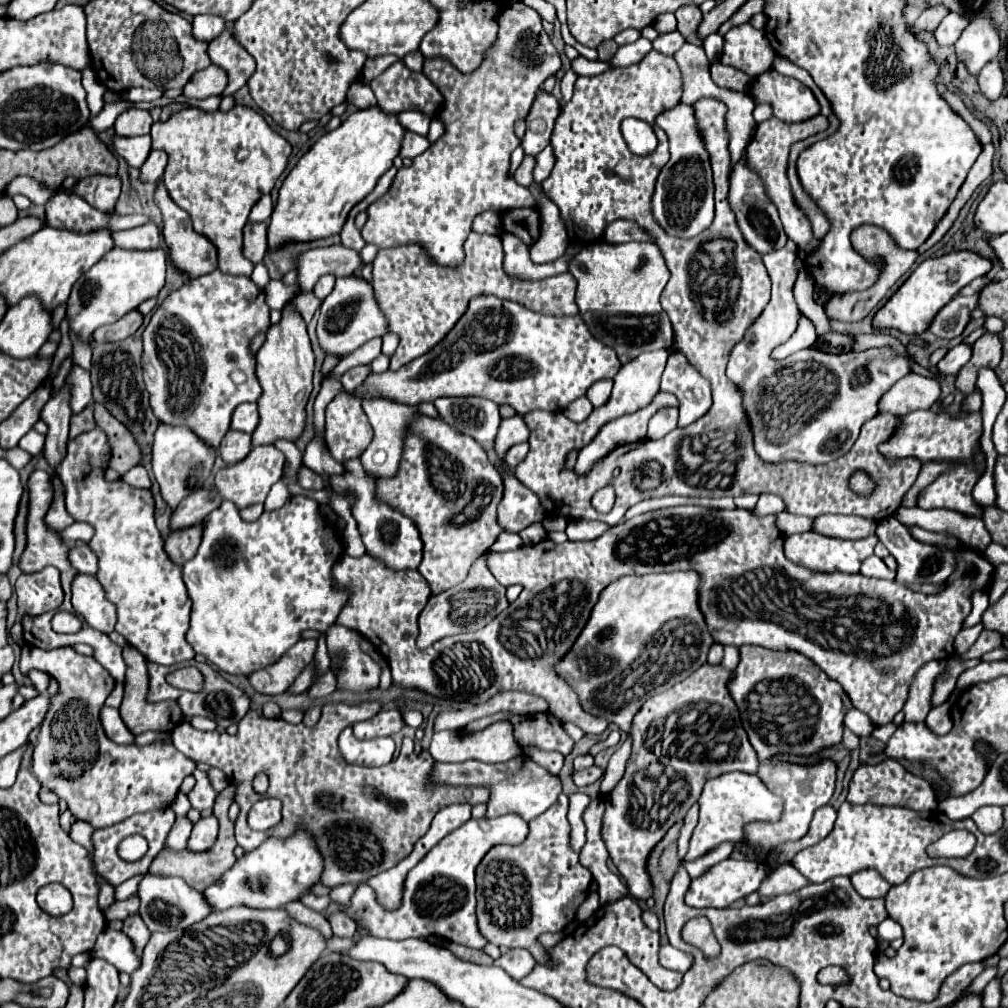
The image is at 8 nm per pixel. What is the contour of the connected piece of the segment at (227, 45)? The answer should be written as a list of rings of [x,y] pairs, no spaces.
[[[227,29],[209,43],[209,57],[213,65],[223,67],[229,75],[229,85],[221,94],[223,97],[239,91],[255,71],[255,59],[243,49],[243,45],[239,45],[239,41],[235,41],[233,33]]]

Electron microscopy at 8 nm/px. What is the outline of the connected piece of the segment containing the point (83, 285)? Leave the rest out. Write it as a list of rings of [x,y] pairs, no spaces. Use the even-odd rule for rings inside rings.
[[[115,247],[73,285],[71,297],[67,301],[69,327],[75,333],[79,333],[83,341],[87,341],[87,337],[97,327],[115,323],[127,311],[137,309],[143,301],[157,297],[165,285],[165,271],[167,271],[167,255],[165,249],[161,247],[151,251],[129,251]]]

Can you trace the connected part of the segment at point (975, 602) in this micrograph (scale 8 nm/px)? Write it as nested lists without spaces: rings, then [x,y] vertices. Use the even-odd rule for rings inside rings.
[[[975,591],[972,594],[971,615],[965,619],[965,627],[971,627],[979,623],[984,611],[989,607],[989,596],[986,591]]]

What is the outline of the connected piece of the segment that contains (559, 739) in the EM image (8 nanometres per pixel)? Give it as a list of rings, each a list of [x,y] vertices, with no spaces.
[[[509,711],[495,713],[491,717],[471,721],[463,733],[485,729],[495,721],[509,721],[513,725],[513,737],[519,747],[537,747],[537,749],[558,751],[561,754],[570,754],[574,741],[563,730],[563,725],[551,713],[535,713],[535,715],[513,715]]]

